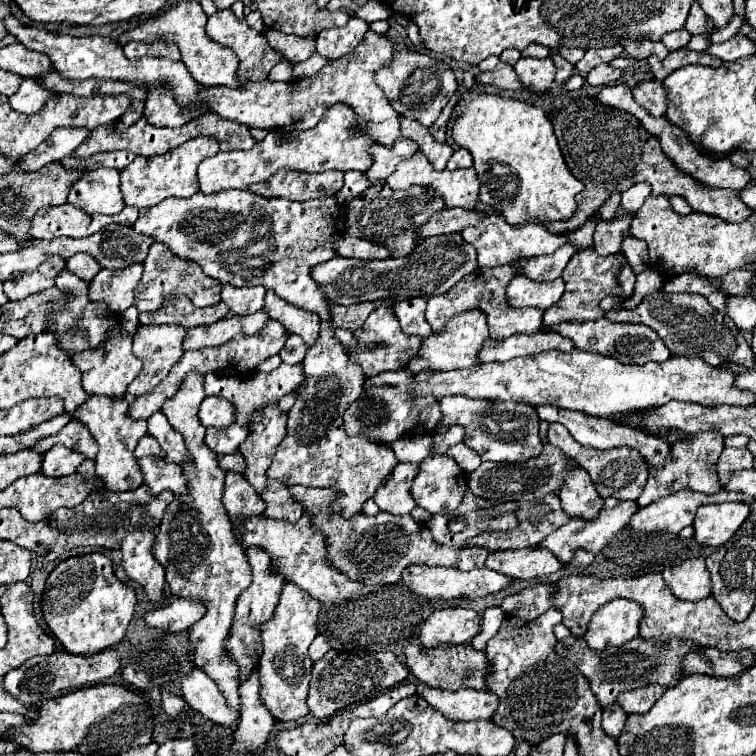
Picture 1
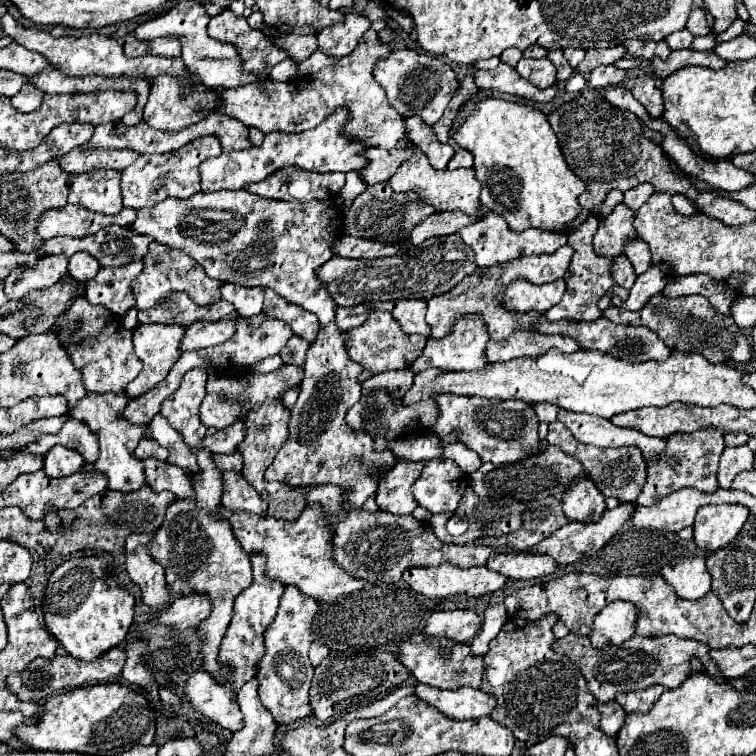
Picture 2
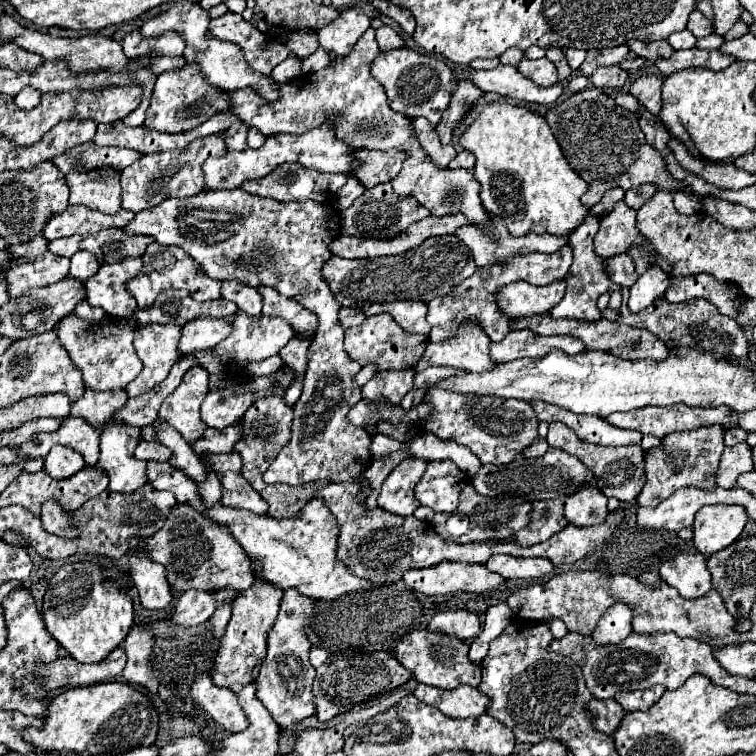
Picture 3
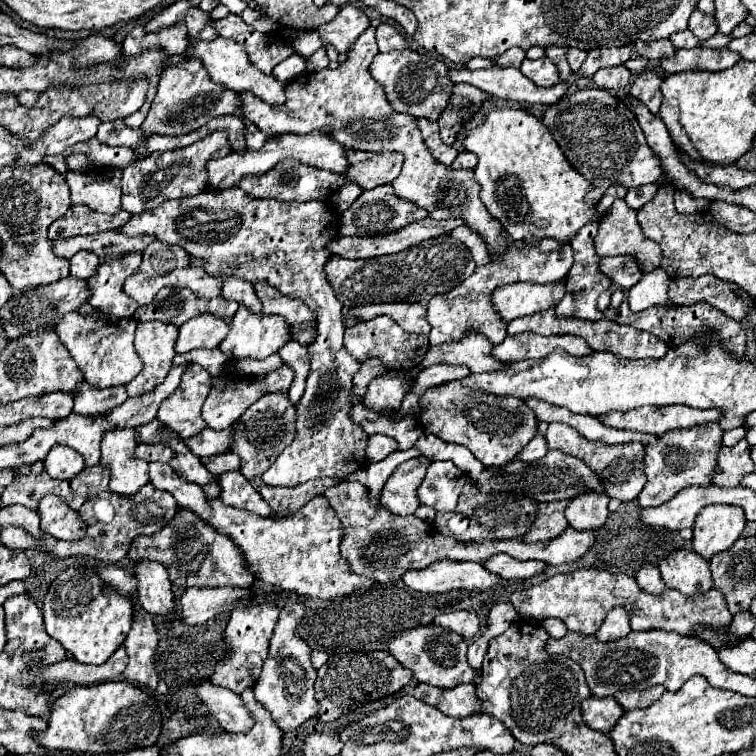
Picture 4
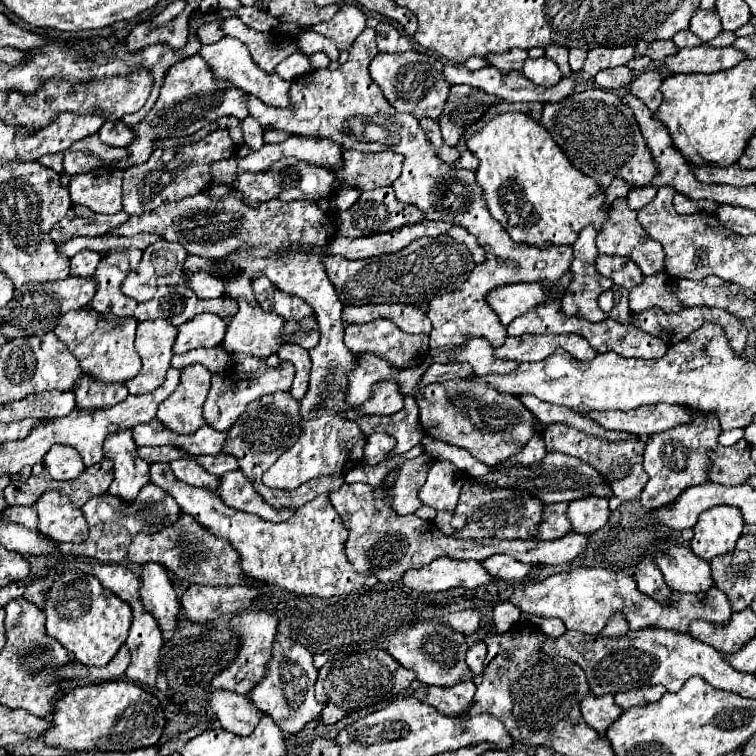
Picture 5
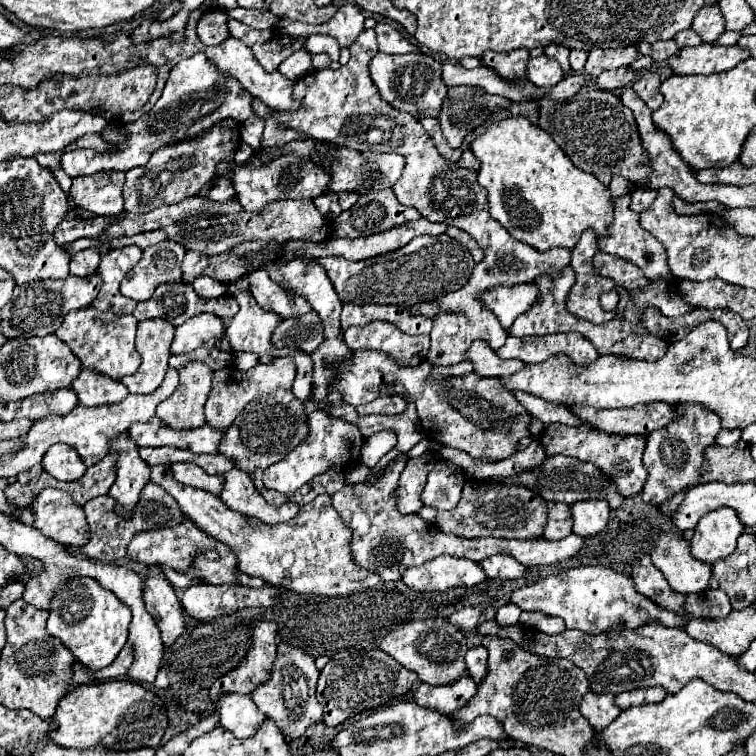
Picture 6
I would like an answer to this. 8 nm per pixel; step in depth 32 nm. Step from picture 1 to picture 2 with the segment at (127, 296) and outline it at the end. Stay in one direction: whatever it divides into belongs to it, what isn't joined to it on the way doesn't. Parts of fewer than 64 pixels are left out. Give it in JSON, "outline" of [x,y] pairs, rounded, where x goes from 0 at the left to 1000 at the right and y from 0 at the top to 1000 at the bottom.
{"outline":[[[175,344],[164,352],[138,352],[132,360],[114,373],[114,397],[119,402],[132,402],[148,415],[164,418],[180,405],[172,376],[188,360],[188,344]]]}

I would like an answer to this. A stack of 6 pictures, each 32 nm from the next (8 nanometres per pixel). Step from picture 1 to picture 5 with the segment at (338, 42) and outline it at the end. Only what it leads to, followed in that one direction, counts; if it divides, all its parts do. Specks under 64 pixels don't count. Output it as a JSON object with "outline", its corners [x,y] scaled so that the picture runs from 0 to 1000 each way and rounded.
{"outline":[[[455,5],[437,29],[421,32],[413,40],[442,53],[450,66],[460,66],[481,37],[484,37],[481,16],[468,5]]]}

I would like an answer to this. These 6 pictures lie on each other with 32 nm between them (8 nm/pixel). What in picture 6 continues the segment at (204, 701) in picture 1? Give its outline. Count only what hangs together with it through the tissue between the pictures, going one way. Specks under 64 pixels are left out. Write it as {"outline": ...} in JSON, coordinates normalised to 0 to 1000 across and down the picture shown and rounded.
{"outline":[[[299,918],[286,929],[286,937],[291,944],[291,960],[307,968],[312,976],[336,974],[352,952],[331,921]]]}

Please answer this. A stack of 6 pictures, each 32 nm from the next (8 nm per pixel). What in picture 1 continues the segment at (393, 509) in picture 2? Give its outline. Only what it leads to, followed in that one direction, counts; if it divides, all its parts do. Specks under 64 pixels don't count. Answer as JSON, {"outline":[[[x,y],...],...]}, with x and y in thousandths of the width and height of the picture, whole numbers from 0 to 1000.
{"outline":[[[526,614],[513,635],[497,648],[495,664],[505,677],[519,680],[542,680],[550,672],[550,664],[542,653],[545,635],[550,632],[556,614]]]}

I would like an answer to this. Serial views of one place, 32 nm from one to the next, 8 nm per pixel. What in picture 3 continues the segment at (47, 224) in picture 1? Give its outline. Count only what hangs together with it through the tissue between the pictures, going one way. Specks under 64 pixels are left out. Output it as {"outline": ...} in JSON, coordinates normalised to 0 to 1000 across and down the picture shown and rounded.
{"outline":[[[90,272],[87,280],[66,288],[58,310],[63,317],[74,317],[82,312],[98,312],[98,310],[114,312],[114,310],[124,310],[124,307],[132,307],[140,302],[164,302],[164,296],[175,286],[177,283],[172,278],[159,278],[151,286],[138,286],[138,283],[116,278],[111,272]]]}

